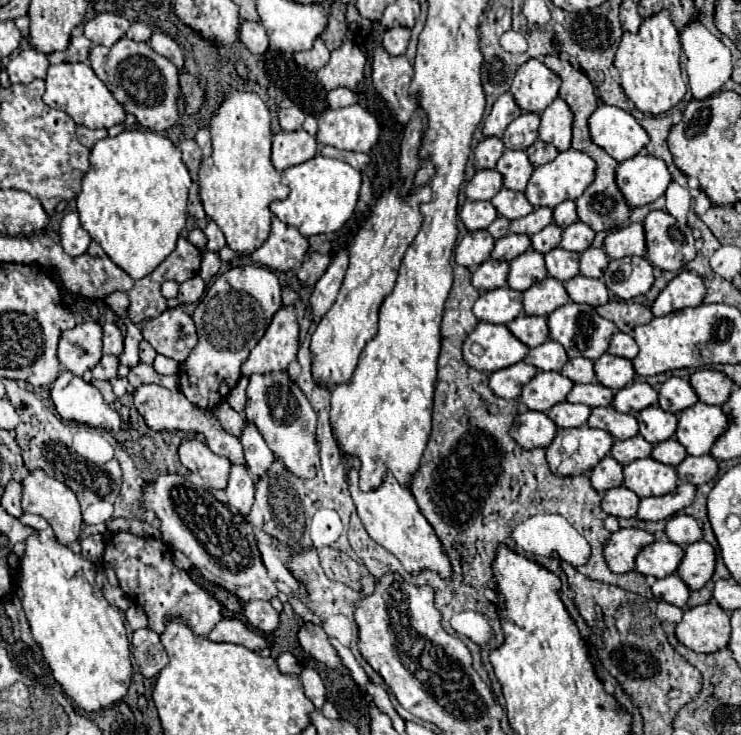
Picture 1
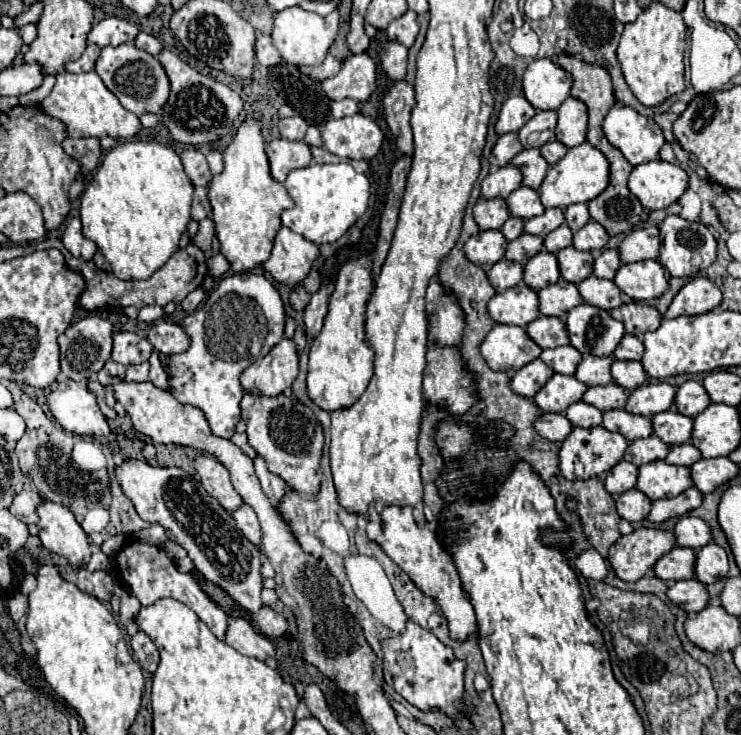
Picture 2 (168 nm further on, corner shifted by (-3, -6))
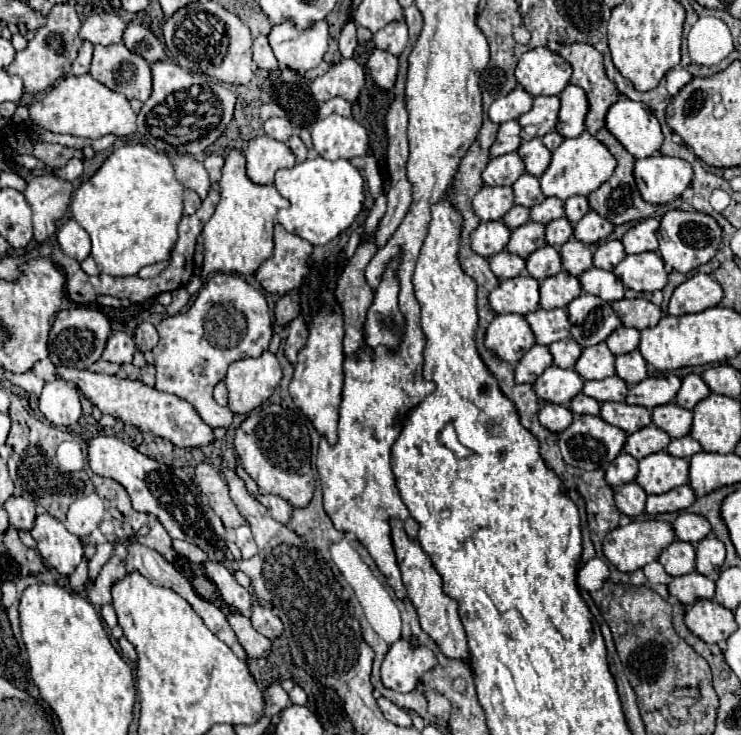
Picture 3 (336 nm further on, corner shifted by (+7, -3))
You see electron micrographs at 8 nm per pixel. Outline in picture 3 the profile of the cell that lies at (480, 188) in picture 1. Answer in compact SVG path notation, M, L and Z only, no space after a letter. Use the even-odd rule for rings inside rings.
M506 153L490 159L482 173L482 181L488 187L510 187L524 173L524 163L516 153Z

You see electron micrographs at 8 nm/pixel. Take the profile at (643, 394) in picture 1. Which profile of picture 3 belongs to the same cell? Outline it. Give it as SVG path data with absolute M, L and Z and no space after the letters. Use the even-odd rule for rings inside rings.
M654 375L644 381L630 385L626 403L642 405L646 409L654 409L658 405L670 403L680 389L680 379L676 375Z

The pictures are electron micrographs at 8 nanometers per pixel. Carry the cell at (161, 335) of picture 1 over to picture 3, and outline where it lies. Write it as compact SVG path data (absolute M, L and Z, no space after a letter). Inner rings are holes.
M142 323L138 329L136 329L136 345L142 349L142 351L150 351L152 347L158 345L158 331L152 323Z

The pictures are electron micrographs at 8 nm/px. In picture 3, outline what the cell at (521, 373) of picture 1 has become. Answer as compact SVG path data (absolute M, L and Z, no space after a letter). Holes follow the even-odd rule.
M534 345L516 365L514 369L514 379L516 383L534 383L534 379L538 379L538 375L542 375L542 371L546 371L546 367L552 365L552 355L548 351L548 347L544 345Z

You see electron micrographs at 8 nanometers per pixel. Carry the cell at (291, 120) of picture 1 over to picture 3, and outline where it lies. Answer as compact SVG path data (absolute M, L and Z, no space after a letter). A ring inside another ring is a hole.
M274 117L274 119L268 119L268 121L264 123L264 131L266 131L266 135L272 137L272 139L282 141L282 143L288 143L288 139L290 139L290 135L292 135L294 129L292 129L292 123L290 123L286 117L282 117L282 119Z

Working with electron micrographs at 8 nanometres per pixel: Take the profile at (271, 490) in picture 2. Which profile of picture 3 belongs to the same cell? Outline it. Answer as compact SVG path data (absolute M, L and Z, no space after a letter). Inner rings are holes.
M258 493L256 499L270 511L270 515L280 521L280 523L288 523L290 521L290 513L292 513L292 505L288 501L284 501L278 495L262 495Z

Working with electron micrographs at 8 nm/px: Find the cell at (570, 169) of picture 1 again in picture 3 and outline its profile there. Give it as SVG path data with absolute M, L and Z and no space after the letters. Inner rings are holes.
M582 133L574 139L564 139L564 143L552 153L552 161L544 175L540 177L540 187L546 197L556 197L566 201L572 195L590 195L594 189L598 189L604 181L610 179L612 171L616 167L616 159L610 155L610 151L596 141L590 133Z

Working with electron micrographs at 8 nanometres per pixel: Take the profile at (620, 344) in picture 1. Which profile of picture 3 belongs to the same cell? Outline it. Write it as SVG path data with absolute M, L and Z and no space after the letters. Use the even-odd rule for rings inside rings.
M618 327L608 339L606 345L614 355L622 355L622 353L630 353L634 349L638 349L638 341L640 341L640 331L638 329L630 329L630 327Z

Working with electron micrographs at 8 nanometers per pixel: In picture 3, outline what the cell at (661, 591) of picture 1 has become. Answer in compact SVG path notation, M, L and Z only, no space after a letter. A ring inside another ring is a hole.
M688 573L674 577L668 583L668 591L672 597L676 597L682 605L694 605L700 599L712 599L714 597L714 581L700 573Z

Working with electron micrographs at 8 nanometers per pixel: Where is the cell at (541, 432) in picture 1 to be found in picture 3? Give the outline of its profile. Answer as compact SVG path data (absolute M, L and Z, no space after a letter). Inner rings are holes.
M546 403L546 405L540 409L538 419L540 419L540 425L546 427L548 431L552 431L552 433L560 433L560 431L564 431L564 429L572 423L574 415L570 413L570 409L568 409L566 405Z

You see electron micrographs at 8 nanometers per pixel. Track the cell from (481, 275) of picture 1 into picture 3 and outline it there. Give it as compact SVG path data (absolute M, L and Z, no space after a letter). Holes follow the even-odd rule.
M502 251L494 257L490 257L490 269L498 279L512 279L512 277L518 277L520 273L524 273L526 261L518 255Z

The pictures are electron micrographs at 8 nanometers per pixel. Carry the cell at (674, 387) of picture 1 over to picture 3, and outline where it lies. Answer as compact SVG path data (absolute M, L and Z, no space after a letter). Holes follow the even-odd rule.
M688 375L682 379L682 387L676 395L676 403L680 407L686 407L686 409L692 409L698 401L702 401L704 397L710 395L710 387L702 381L700 375Z

